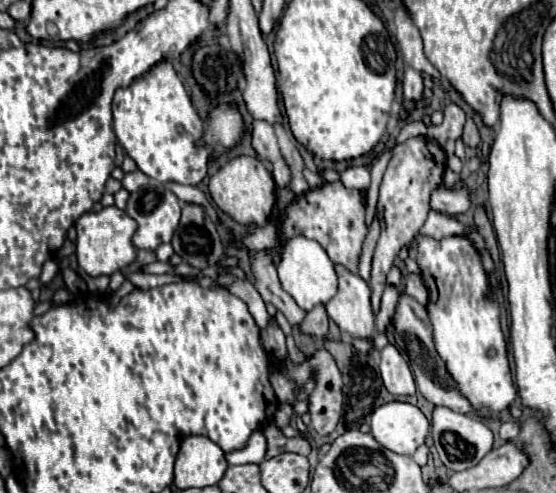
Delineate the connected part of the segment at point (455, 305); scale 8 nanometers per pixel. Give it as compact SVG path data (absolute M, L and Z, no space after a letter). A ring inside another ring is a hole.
M425 236L421 238L417 248L417 262L431 292L427 312L433 326L435 348L439 356L447 362L449 374L457 380L461 392L475 408L485 408L491 412L507 410L517 398L517 390L513 386L511 368L507 362L505 338L499 322L499 306L497 300L489 302L489 280L473 244L465 236L449 236L439 242ZM459 256L465 258L469 266L463 274L459 274L459 278L455 278L447 262ZM429 274L433 276L433 282Z

